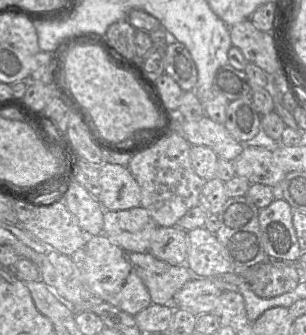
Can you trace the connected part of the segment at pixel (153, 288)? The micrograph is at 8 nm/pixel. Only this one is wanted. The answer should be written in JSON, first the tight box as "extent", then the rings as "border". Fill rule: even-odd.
{"extent":[127,251,194,306],"border":[[[149,251],[127,253],[127,258],[147,288],[153,304],[173,306],[174,295],[194,277],[187,266],[172,266]]]}

